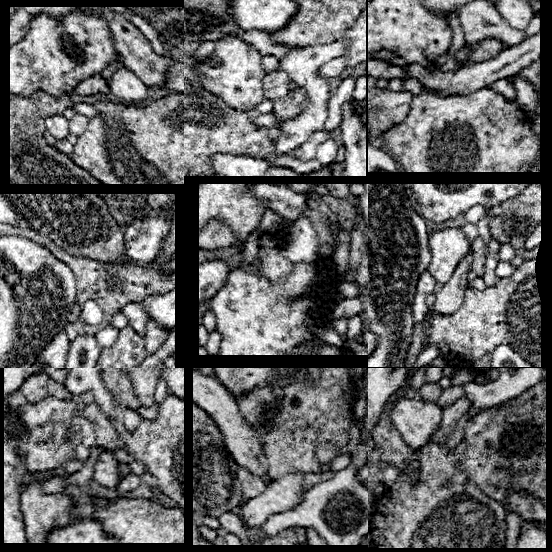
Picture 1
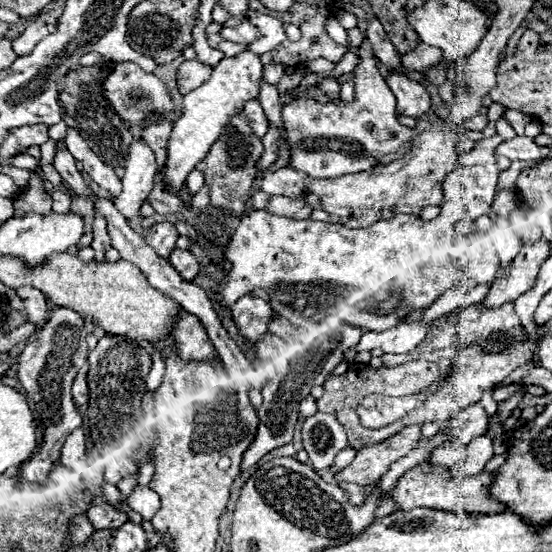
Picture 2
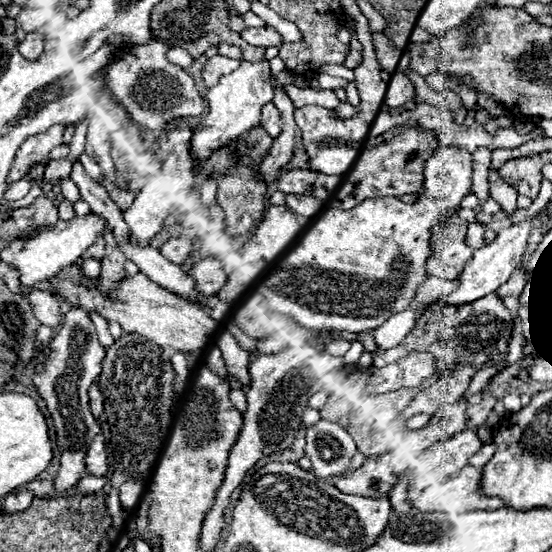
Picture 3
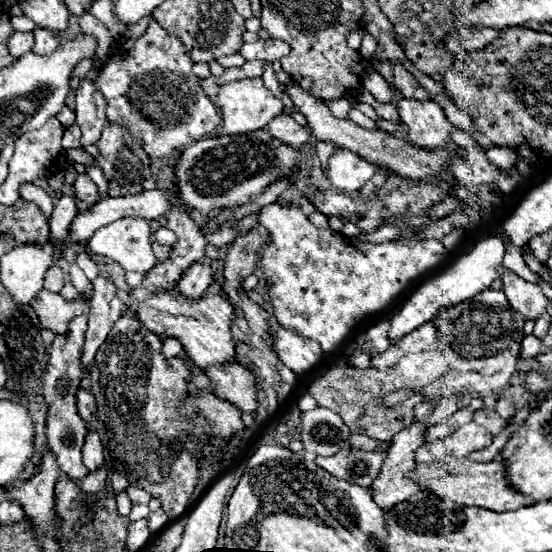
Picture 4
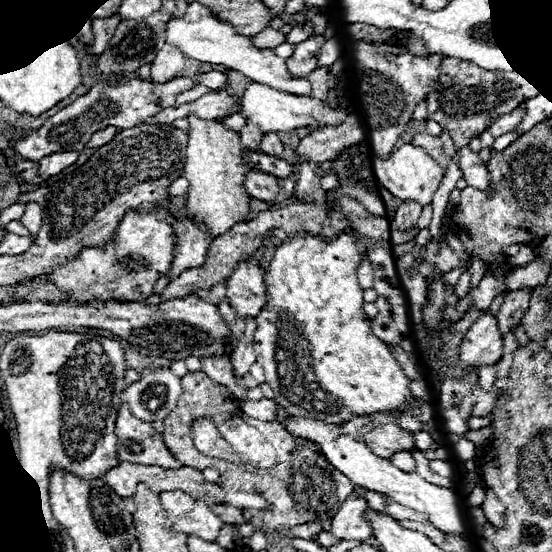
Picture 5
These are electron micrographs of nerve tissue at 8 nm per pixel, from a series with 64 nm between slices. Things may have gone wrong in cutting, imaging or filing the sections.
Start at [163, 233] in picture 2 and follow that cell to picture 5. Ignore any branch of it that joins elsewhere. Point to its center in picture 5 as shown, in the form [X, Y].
[272, 145]

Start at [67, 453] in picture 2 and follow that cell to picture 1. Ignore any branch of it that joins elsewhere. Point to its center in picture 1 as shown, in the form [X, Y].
[124, 86]

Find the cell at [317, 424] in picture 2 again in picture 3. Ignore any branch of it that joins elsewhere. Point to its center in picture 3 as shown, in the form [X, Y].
[330, 449]

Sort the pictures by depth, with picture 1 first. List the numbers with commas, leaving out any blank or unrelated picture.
1, 4, 5, 3, 2

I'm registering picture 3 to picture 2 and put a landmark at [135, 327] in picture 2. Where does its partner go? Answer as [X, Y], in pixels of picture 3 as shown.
[153, 332]

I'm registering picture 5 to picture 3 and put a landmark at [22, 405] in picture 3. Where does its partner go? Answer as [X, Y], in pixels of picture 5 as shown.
[75, 72]

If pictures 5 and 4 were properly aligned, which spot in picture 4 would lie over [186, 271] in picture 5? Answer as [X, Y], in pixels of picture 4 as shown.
[249, 388]

